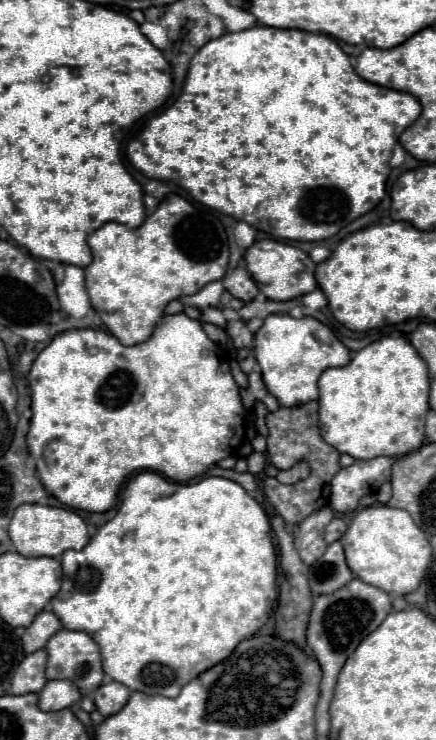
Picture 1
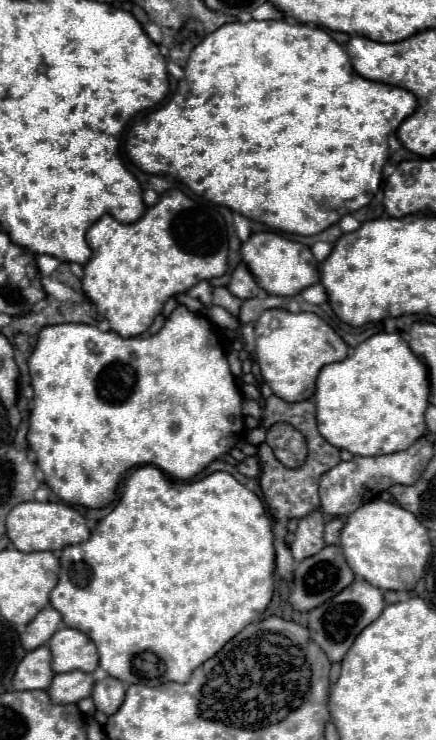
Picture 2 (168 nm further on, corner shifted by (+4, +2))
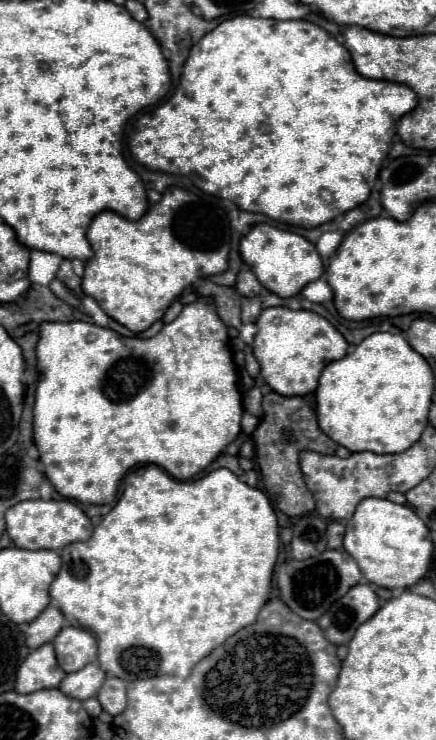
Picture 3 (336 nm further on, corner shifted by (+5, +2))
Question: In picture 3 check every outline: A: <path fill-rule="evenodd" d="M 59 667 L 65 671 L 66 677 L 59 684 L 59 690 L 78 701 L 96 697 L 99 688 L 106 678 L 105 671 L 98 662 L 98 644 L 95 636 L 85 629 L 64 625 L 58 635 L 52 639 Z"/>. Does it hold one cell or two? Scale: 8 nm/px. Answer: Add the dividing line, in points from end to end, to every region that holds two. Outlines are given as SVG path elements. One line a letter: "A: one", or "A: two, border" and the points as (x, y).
A: two, border (96, 663), (89, 662), (81, 668), (66, 674)

